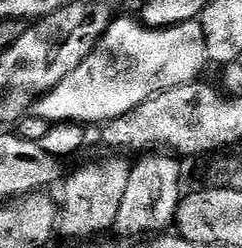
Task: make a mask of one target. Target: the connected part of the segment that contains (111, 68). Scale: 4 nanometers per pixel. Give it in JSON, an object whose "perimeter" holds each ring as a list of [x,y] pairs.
{"perimeter":[[[112,18],[109,29],[103,34],[93,53],[89,53],[89,57],[85,57],[85,61],[81,61],[81,65],[77,65],[77,69],[73,69],[73,73],[69,73],[69,77],[65,77],[65,81],[61,81],[49,94],[35,100],[33,114],[52,125],[56,123],[102,125],[129,113],[151,95],[168,91],[171,87],[196,82],[202,76],[199,74],[202,73],[203,66],[208,66],[209,63],[203,33],[203,24],[199,21],[172,27],[146,27],[138,18]]]}

